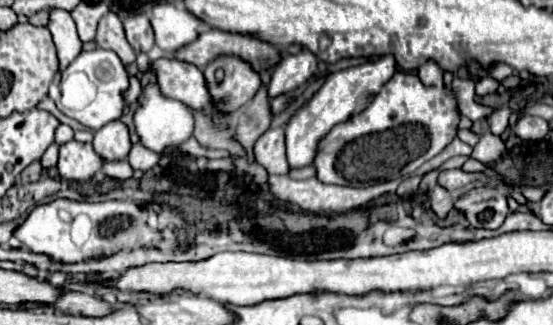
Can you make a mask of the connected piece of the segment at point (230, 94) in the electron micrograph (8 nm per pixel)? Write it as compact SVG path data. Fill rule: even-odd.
M218 56L204 68L204 78L210 86L212 98L222 112L234 112L254 98L262 86L260 74L238 56ZM216 70L224 70L224 80L216 82ZM234 82L234 84L232 84Z

